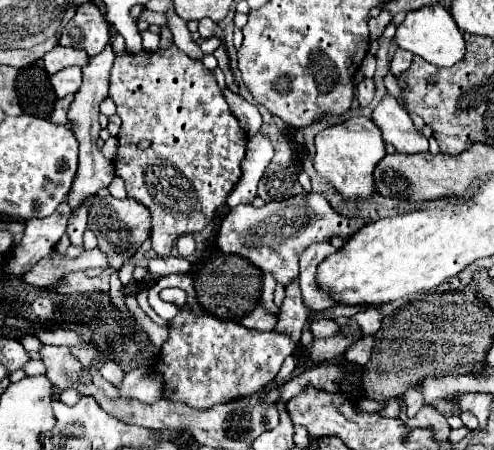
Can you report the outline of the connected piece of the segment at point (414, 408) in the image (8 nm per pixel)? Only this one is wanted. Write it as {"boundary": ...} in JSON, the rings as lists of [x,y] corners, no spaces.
{"boundary":[[[409,389],[407,393],[404,394],[406,405],[411,405],[411,411],[409,410],[409,415],[411,413],[411,418],[414,417],[417,412],[423,407],[423,395],[419,393],[419,389]]]}

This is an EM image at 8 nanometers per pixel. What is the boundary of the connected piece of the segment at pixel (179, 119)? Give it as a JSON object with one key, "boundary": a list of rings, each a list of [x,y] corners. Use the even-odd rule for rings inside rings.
{"boundary":[[[171,47],[163,53],[125,53],[115,57],[109,81],[109,97],[115,101],[117,115],[123,121],[117,135],[119,151],[115,157],[115,173],[125,179],[127,195],[151,211],[153,249],[157,255],[167,257],[173,249],[175,237],[203,231],[209,223],[213,223],[217,209],[225,205],[225,199],[241,175],[247,135],[239,127],[237,117],[231,113],[213,75],[203,67],[203,63],[193,61],[177,47]]]}

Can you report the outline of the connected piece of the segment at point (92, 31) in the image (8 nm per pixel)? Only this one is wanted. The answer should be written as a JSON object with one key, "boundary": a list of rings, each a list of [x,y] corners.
{"boundary":[[[83,3],[77,7],[75,17],[61,29],[59,45],[85,49],[91,57],[109,43],[109,31],[97,5]]]}

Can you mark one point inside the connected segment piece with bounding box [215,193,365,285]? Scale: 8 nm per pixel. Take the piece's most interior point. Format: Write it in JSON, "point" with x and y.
{"point":[274,236]}

